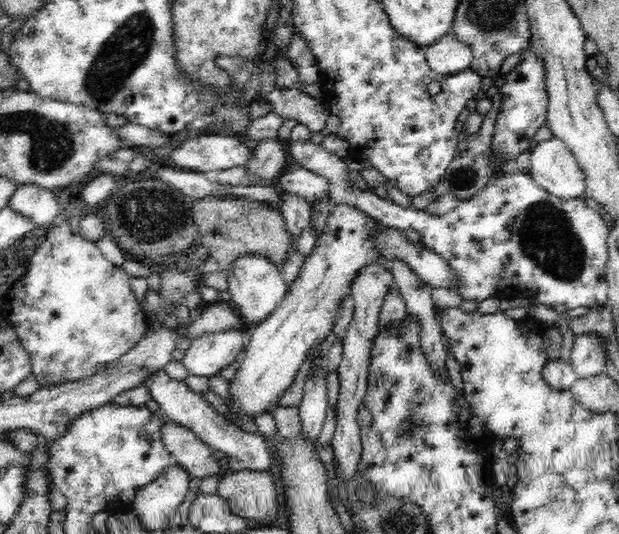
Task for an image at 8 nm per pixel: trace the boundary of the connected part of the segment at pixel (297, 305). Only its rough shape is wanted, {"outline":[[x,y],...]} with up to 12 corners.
{"outline":[[334,205],[230,378],[234,417],[268,415],[332,332],[384,225]]}

